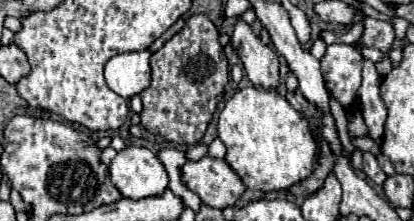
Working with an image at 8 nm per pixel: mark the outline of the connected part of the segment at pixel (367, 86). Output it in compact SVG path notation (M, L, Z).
M365 59L365 63L363 63L363 83L361 83L357 101L361 103L361 111L363 111L363 119L365 119L369 137L375 143L381 145L383 125L385 125L385 119L387 119L387 109L385 109L385 103L381 101L379 85L381 85L381 77L375 69L375 63Z

